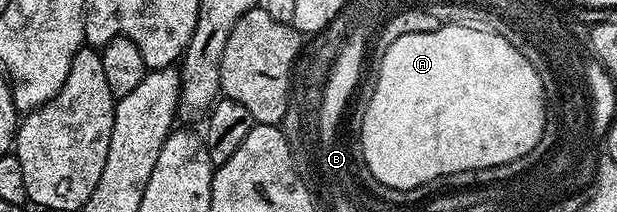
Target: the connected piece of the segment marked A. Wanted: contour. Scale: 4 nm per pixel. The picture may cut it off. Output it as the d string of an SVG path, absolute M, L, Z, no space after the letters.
M438 25L432 33L411 33L387 47L363 117L363 159L377 181L398 190L422 187L443 175L504 165L540 141L544 106L536 69L504 37L471 26Z

